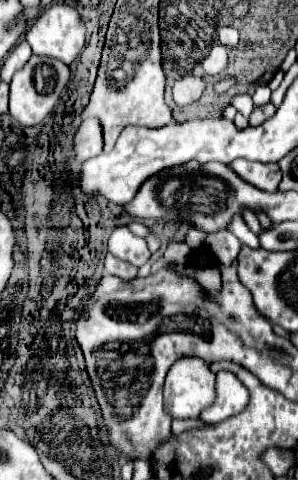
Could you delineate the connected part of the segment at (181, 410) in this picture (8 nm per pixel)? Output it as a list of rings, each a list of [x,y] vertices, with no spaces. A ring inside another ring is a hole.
[[[199,358],[179,360],[165,378],[163,398],[173,420],[197,420],[215,402],[215,374]]]

